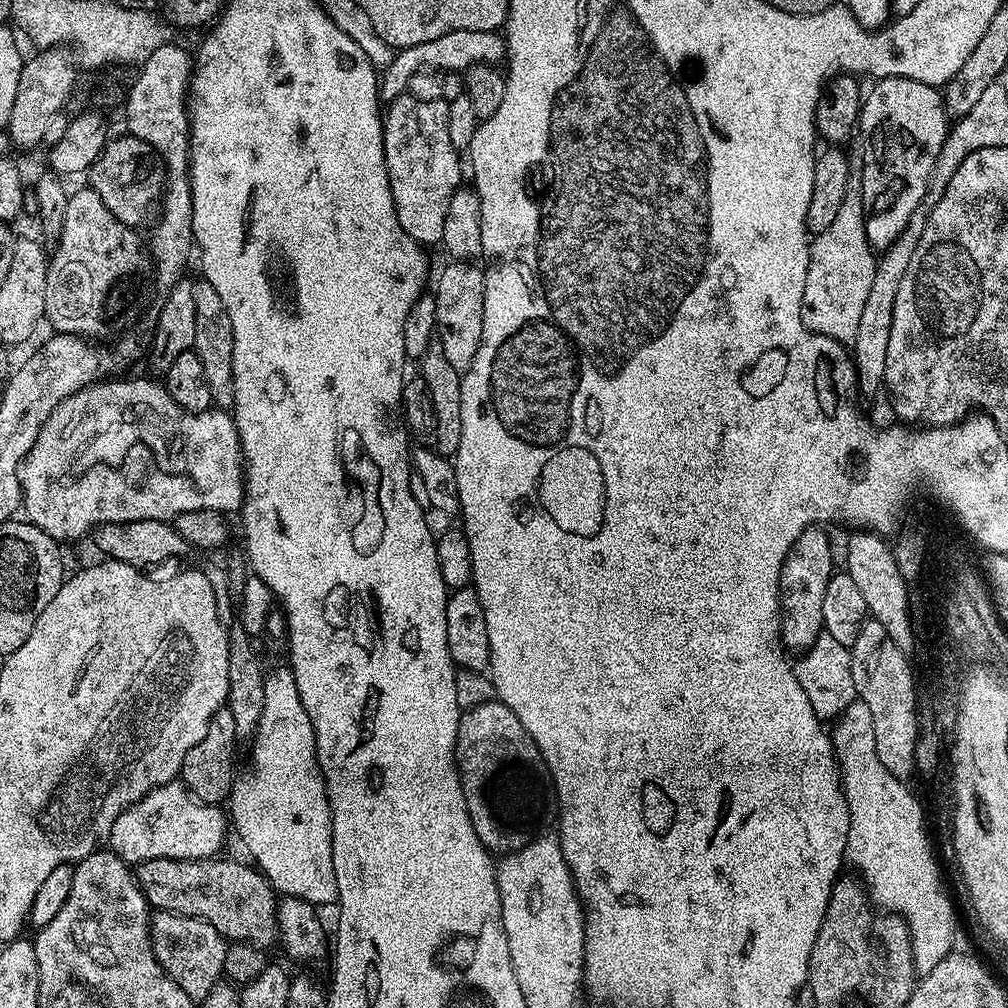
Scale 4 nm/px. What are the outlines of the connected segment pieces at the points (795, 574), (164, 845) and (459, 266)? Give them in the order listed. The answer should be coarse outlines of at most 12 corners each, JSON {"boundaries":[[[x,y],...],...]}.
{"boundaries":[[[820,526],[780,571],[780,643],[805,653],[824,631],[834,565]],[[183,783],[118,814],[106,844],[124,863],[206,860],[226,816]],[[448,262],[436,282],[435,339],[454,370],[482,338],[484,274]]]}

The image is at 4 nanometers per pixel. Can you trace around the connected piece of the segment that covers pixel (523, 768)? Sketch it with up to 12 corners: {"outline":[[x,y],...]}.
{"outline":[[499,700],[461,711],[454,755],[489,852],[557,819],[546,762]]}

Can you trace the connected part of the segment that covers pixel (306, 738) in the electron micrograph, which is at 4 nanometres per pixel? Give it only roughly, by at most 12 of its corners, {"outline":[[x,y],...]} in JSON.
{"outline":[[291,668],[264,677],[226,812],[281,897],[337,903],[332,811]]}

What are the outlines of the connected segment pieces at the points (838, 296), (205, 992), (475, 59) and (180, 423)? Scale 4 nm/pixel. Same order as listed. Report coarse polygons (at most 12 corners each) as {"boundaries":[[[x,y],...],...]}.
{"boundaries":[[[863,144],[846,198],[809,245],[800,317],[853,341],[877,257],[866,238]],[[156,912],[152,953],[193,1000],[221,983],[229,945],[205,920]],[[450,30],[401,48],[378,76],[378,96],[405,95],[428,70],[465,73],[499,65],[499,31]],[[108,378],[66,397],[19,463],[51,540],[239,513],[224,410]]]}

